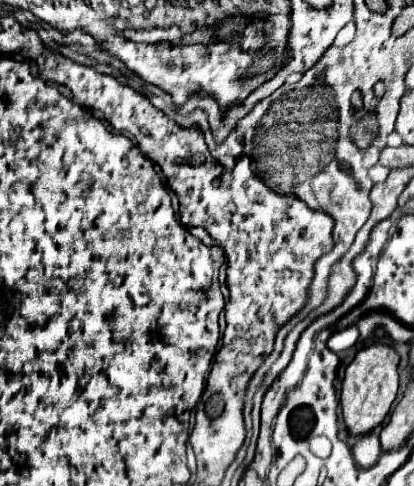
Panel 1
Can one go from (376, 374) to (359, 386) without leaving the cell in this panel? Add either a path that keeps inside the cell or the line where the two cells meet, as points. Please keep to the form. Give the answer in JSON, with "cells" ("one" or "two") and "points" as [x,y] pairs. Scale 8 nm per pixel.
{"cells":"one","points":[[360,386]]}

